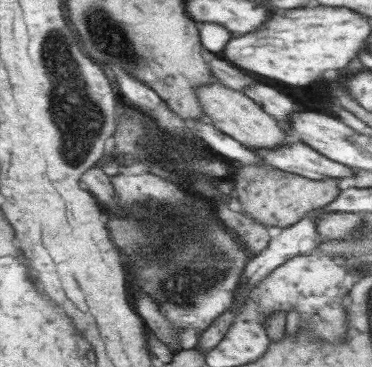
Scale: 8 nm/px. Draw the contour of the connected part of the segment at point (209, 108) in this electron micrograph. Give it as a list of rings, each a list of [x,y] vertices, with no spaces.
[[[220,81],[207,84],[207,86],[199,86],[197,97],[203,104],[203,109],[205,109],[210,122],[247,148],[277,150],[291,140],[280,122],[272,114],[269,114],[260,103],[255,102],[249,95],[239,92],[239,90],[225,86]]]

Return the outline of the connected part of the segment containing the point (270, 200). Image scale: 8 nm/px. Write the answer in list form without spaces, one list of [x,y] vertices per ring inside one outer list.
[[[244,166],[237,169],[234,176],[236,189],[234,196],[240,201],[243,213],[253,217],[266,227],[278,226],[281,228],[297,224],[307,215],[329,206],[341,195],[341,189],[337,186],[337,178],[313,178],[299,177],[298,174],[287,172],[277,167]]]

